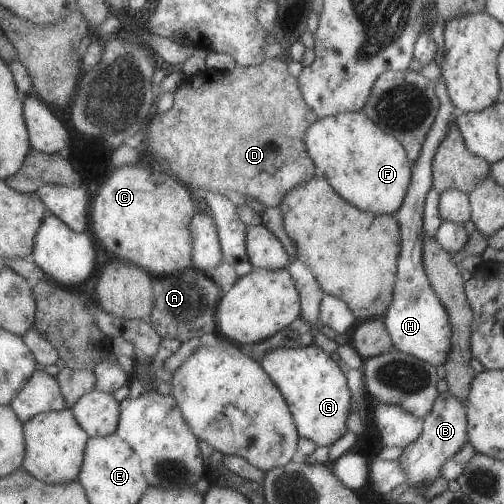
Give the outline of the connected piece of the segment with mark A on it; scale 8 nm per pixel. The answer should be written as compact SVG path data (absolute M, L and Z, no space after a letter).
M186 268L151 279L154 305L148 321L162 339L178 339L184 343L207 333L217 333L216 312L220 288L207 275L196 268Z

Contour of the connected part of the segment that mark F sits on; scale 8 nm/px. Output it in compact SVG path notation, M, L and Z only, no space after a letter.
M362 111L318 118L306 130L304 144L315 173L326 178L332 189L351 206L372 214L390 215L402 207L412 181L413 164L402 144L371 122Z

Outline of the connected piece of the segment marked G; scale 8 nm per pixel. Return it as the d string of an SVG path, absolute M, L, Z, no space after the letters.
M316 345L302 346L293 349L274 348L264 353L260 360L262 369L280 390L297 427L299 437L309 439L318 447L333 445L347 432L347 421L350 416L351 393L344 372L334 362L331 354L324 352Z

